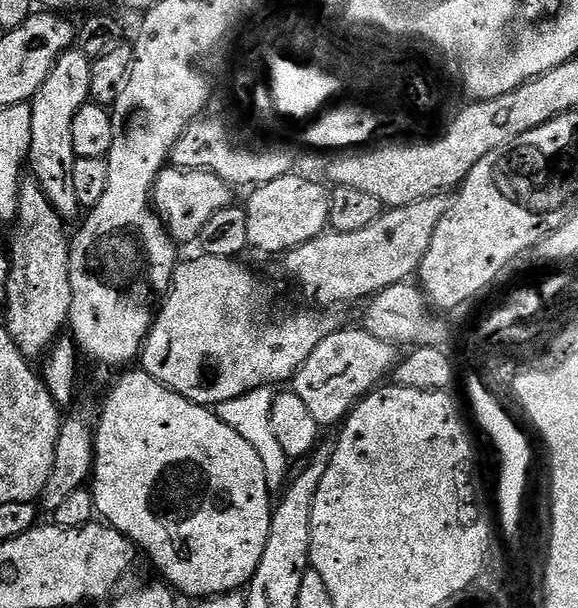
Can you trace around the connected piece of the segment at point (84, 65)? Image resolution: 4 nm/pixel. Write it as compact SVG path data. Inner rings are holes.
M79 50L63 52L55 64L52 65L46 82L36 92L30 101L32 117L30 118L30 146L26 157L27 163L32 164L32 172L35 183L40 185L44 197L50 201L52 208L59 214L81 211L78 198L74 198L74 186L72 185L72 167L76 161L76 155L70 142L70 122L74 120L74 114L83 104L89 103L90 74L92 73L92 61L86 54Z

